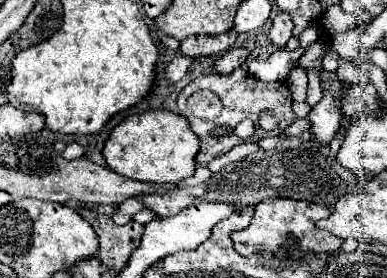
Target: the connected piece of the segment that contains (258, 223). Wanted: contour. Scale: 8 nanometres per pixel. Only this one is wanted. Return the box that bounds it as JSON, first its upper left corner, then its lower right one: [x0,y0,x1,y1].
[232,199,342,259]

